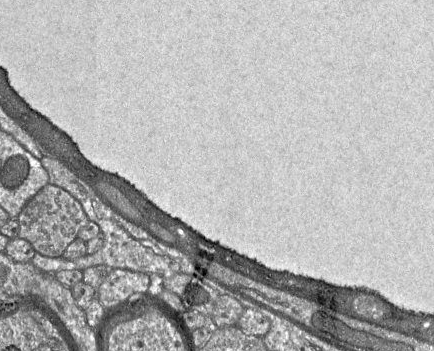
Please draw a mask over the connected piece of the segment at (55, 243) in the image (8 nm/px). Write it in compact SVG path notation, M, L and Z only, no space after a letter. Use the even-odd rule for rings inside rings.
M47 184L24 206L18 217L18 237L28 241L34 250L45 257L62 257L67 246L78 238L78 233L89 219L81 204L64 189Z

